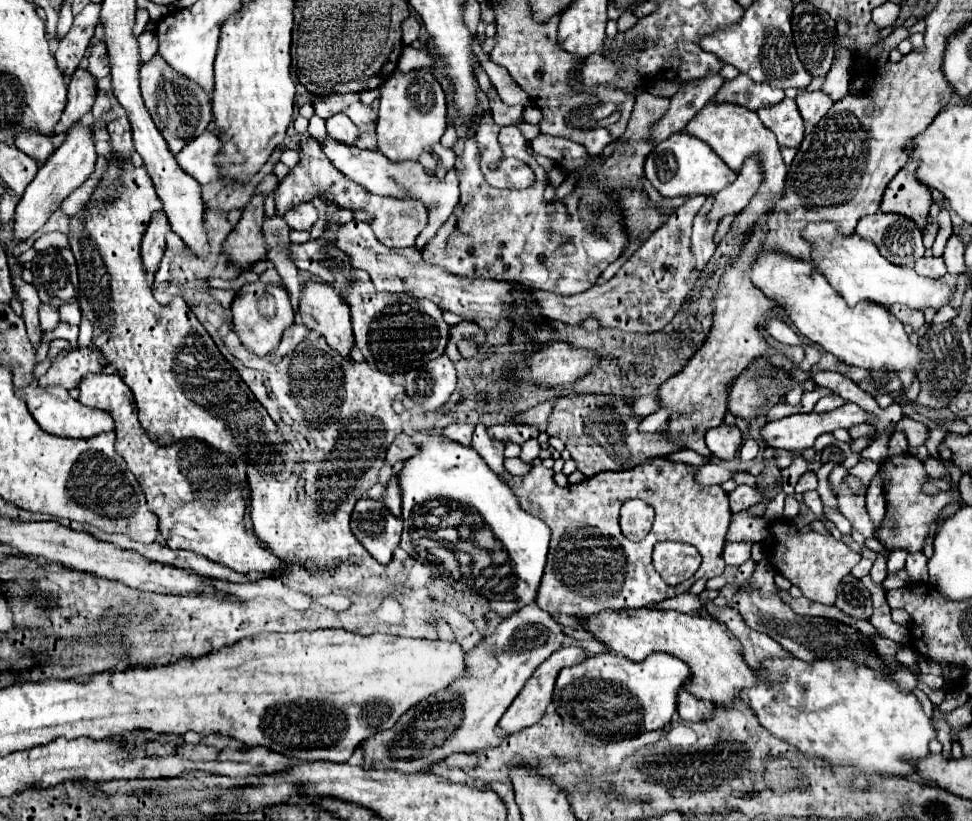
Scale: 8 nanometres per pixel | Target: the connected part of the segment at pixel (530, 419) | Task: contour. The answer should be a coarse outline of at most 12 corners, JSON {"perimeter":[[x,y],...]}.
{"perimeter":[[543,402],[527,412],[515,414],[513,422],[547,428],[551,402]]}

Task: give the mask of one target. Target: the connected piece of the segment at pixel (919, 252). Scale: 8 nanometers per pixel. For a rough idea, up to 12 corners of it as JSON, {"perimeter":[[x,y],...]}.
{"perimeter":[[899,214],[865,216],[855,232],[895,266],[925,252],[921,230]]}

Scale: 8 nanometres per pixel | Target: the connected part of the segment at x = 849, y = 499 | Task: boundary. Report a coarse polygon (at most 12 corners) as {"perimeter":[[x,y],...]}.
{"perimeter":[[867,486],[833,488],[837,508],[865,538],[873,524],[865,510]]}

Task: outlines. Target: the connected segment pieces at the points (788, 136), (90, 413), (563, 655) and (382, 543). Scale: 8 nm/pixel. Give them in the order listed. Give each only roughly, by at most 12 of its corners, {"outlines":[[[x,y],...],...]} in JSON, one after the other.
{"outlines":[[[793,98],[757,110],[779,146],[797,148],[803,122]],[[27,386],[23,400],[45,432],[91,438],[115,428],[61,386]],[[577,646],[553,652],[499,720],[499,734],[529,728],[545,714],[561,668],[585,660]],[[361,498],[351,530],[389,564],[403,522],[381,500]]]}

